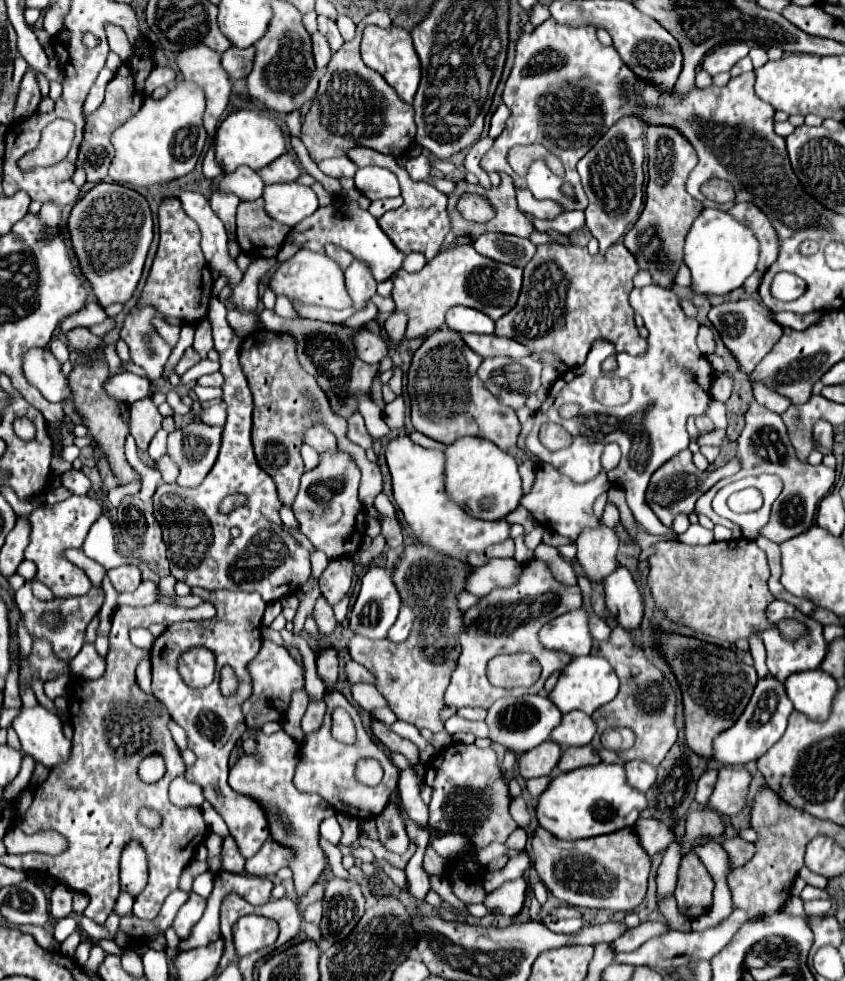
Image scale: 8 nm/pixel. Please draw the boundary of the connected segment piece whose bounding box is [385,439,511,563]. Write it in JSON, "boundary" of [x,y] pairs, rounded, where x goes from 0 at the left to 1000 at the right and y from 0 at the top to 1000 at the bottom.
{"boundary":[[[463,448],[456,458],[456,468],[465,486],[465,507],[496,554],[512,556],[512,560],[527,564],[529,568],[553,574],[555,562],[572,562],[579,556],[593,554],[602,547],[605,535],[598,529],[586,533],[560,529],[550,525],[550,521],[541,513],[531,511],[524,498],[524,460],[505,462],[505,458],[491,454],[486,448]]]}

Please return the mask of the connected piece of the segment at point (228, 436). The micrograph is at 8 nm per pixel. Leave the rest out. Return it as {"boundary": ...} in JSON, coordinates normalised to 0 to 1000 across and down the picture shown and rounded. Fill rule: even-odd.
{"boundary":[[[250,305],[247,329],[252,333],[254,356],[262,362],[259,370],[266,384],[262,409],[269,415],[269,429],[264,435],[257,472],[236,496],[212,496],[209,492],[191,494],[181,505],[181,525],[191,535],[202,586],[209,592],[217,592],[224,598],[240,598],[245,602],[304,602],[314,615],[321,615],[330,613],[335,607],[349,604],[354,596],[366,590],[368,574],[366,562],[347,549],[330,527],[330,519],[335,515],[328,509],[328,498],[321,486],[302,470],[297,454],[299,405],[283,372],[285,348],[276,339],[266,321],[266,311],[259,305]],[[278,503],[290,503],[295,513],[271,525],[262,525],[257,515],[264,507]],[[273,537],[283,537],[285,545],[273,547]]]}

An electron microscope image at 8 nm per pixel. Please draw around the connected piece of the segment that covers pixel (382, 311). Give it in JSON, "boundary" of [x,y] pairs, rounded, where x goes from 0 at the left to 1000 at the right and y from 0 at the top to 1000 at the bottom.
{"boundary":[[[441,301],[439,307],[446,311],[446,317],[449,317],[449,325],[458,325],[463,319],[465,319],[465,307],[463,305],[456,305],[451,301]]]}

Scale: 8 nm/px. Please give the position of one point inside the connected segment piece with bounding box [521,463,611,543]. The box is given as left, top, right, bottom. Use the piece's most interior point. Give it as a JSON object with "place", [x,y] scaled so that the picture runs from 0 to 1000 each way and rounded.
{"place":[671,519]}

